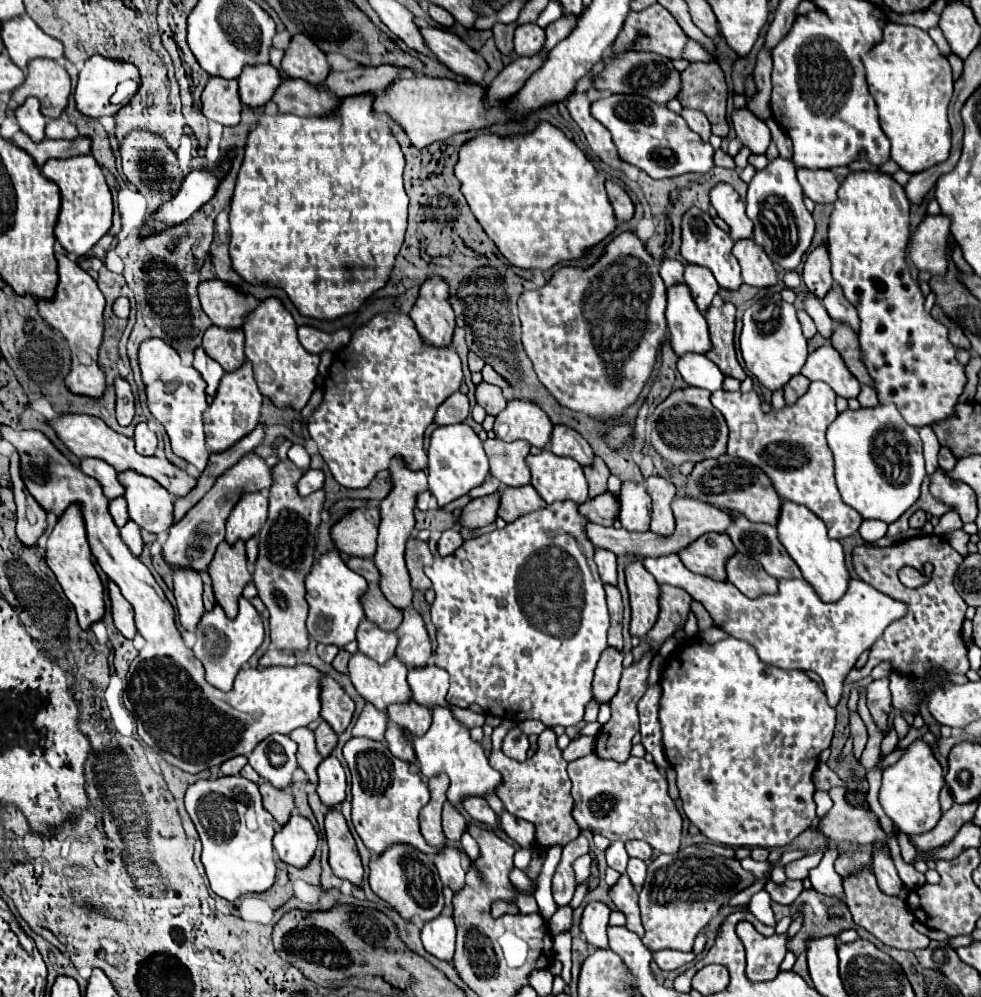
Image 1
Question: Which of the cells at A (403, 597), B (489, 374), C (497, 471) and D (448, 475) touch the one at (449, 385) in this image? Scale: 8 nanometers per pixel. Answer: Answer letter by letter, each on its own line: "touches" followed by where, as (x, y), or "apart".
A: touches (405, 461)
B: apart
C: apart
D: touches (426, 458)

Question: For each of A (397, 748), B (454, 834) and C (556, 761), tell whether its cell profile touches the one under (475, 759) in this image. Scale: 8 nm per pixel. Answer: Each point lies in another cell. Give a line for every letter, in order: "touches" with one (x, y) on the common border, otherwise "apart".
A: touches (413, 748)
B: touches (452, 804)
C: touches (497, 771)

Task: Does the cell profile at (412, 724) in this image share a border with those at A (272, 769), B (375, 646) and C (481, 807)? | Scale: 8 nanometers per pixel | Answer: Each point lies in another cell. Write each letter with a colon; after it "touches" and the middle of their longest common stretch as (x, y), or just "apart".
A: apart
B: apart
C: apart

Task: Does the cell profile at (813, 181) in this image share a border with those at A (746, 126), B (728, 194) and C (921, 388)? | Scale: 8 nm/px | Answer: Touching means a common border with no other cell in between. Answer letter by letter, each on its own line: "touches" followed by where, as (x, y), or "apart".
A: apart
B: apart
C: touches (836, 193)

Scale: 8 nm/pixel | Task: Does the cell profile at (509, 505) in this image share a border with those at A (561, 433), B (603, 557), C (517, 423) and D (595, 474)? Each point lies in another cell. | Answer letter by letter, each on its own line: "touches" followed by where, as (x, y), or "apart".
A: apart
B: apart
C: apart
D: apart

